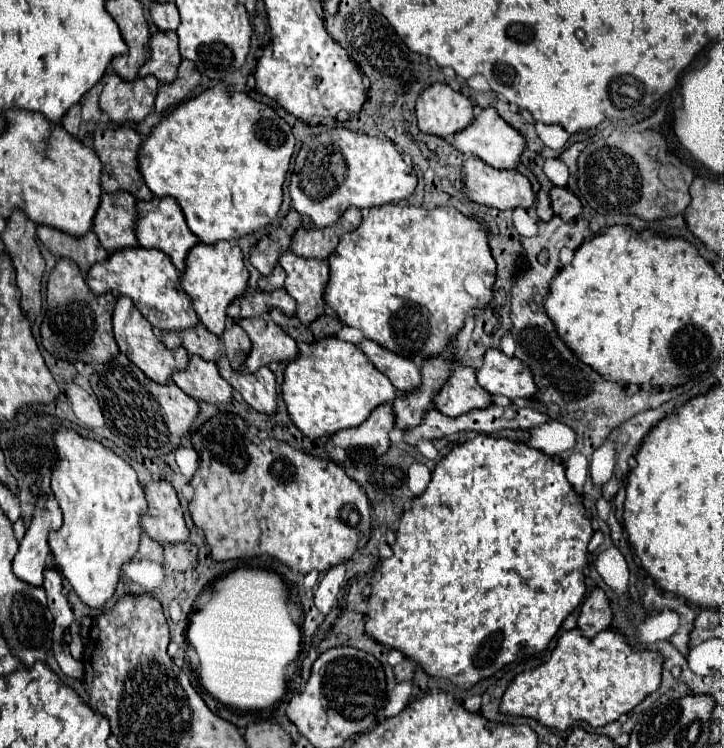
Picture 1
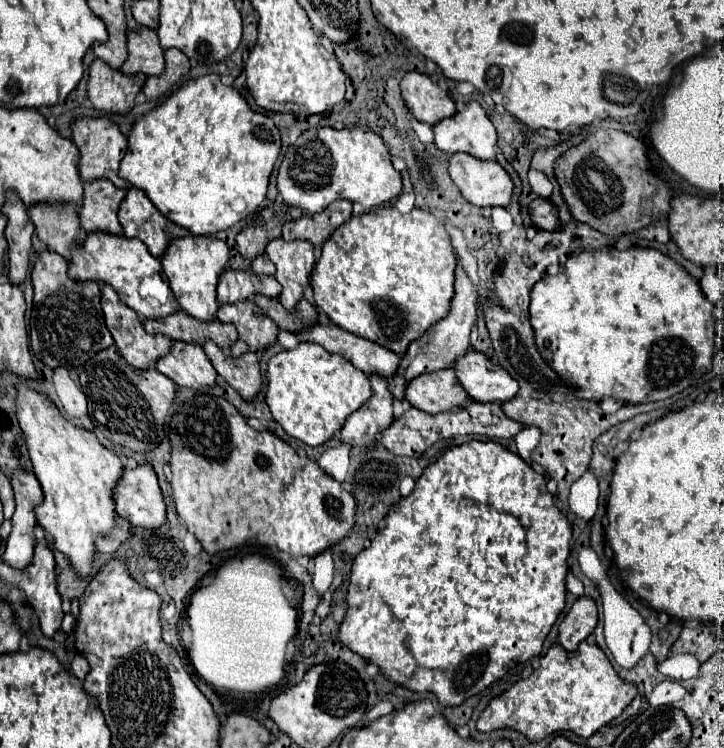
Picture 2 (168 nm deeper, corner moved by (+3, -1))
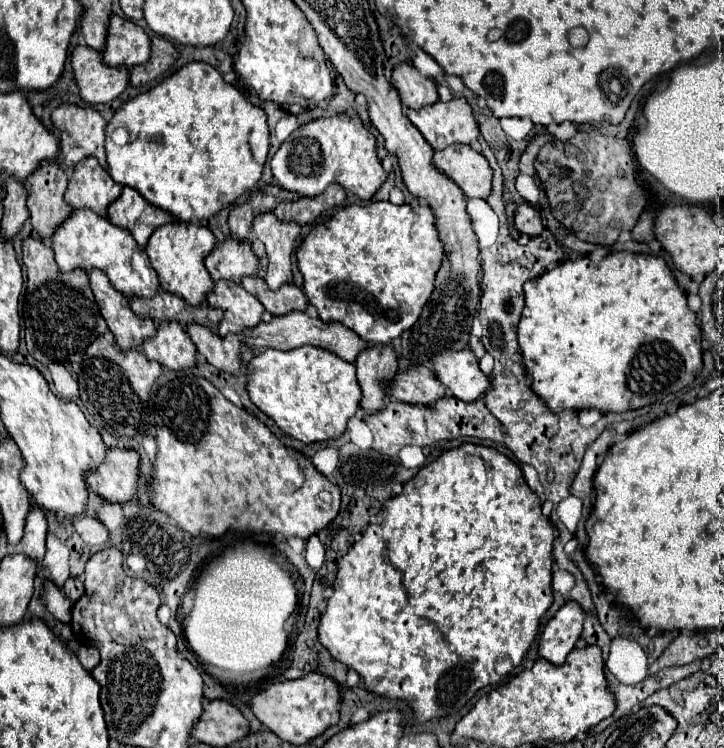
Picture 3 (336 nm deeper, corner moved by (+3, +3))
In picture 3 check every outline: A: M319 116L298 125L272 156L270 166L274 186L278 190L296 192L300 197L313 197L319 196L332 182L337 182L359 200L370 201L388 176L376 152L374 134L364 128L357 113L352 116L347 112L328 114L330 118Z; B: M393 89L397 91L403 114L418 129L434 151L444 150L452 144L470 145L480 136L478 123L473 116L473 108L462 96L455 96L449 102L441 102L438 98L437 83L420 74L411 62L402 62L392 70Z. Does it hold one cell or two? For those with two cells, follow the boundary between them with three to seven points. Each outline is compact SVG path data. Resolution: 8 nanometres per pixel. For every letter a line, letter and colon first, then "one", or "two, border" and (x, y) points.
A: one
B: two, border (438, 98), (436, 101), (420, 106), (417, 109), (403, 107)

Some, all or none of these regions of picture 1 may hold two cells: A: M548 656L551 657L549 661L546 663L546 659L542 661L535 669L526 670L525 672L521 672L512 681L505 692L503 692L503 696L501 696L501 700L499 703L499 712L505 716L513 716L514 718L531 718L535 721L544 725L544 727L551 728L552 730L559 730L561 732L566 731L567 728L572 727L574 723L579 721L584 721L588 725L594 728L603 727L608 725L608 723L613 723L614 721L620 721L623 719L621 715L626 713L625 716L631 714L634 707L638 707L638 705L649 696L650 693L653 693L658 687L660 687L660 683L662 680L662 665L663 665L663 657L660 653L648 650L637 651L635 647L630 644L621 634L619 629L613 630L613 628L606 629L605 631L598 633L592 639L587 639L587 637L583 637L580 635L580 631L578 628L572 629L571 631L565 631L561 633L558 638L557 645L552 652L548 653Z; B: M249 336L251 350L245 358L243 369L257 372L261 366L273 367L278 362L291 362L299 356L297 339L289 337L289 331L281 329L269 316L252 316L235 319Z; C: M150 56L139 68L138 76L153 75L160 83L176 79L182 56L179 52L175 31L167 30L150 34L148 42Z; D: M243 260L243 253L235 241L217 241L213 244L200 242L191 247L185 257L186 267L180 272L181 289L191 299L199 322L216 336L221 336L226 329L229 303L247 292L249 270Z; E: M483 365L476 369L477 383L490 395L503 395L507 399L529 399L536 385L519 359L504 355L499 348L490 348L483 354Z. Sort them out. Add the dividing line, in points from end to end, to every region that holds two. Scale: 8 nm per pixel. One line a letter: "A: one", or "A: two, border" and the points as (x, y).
A: one
B: one
C: one
D: one
E: one

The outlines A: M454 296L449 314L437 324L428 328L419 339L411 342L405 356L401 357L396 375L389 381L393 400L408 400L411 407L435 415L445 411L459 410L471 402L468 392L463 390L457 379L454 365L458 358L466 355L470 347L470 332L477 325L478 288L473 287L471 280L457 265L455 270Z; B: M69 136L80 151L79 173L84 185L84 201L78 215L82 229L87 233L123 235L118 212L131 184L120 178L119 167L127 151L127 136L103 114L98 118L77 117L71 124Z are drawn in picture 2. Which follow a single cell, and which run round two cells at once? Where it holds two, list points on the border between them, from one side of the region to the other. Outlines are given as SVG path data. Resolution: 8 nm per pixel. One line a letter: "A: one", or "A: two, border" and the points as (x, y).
A: two, border (452, 369), (439, 369), (417, 375), (405, 388), (405, 397)
B: two, border (83, 182), (105, 178), (118, 187), (126, 189)

